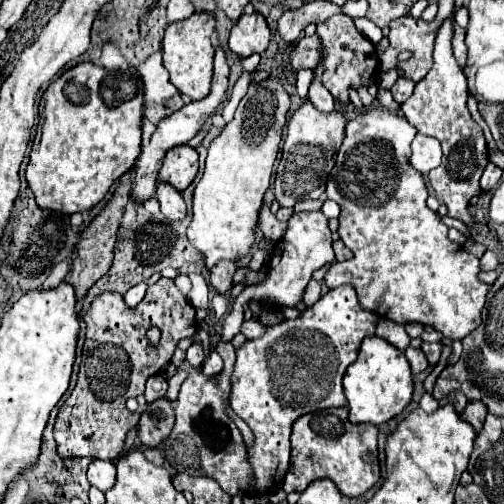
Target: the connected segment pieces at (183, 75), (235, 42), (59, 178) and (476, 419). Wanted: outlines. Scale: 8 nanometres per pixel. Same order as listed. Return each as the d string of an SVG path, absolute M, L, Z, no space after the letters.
M194 13L184 21L170 23L166 35L162 39L162 57L164 67L170 73L170 81L182 95L198 101L206 97L212 83L212 61L214 61L214 45L212 35L216 33L216 17L212 13Z
M254 11L244 13L232 27L228 47L240 57L248 57L252 53L262 53L268 47L268 41L270 41L270 29L266 17Z
M80 63L60 75L44 93L44 125L40 143L30 151L26 181L36 195L42 209L58 211L64 215L84 213L98 205L108 193L110 185L120 179L140 155L142 137L142 85L134 71L108 71L94 63Z
M470 401L466 405L466 409L462 411L462 419L468 421L476 429L476 433L480 433L484 419L486 419L486 413L488 411L486 411L486 405L482 405L482 401Z

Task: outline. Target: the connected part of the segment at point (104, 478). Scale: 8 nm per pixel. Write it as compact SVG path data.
M94 459L90 463L90 467L88 467L88 481L90 481L90 485L98 487L100 491L108 491L114 485L114 481L116 481L114 463Z

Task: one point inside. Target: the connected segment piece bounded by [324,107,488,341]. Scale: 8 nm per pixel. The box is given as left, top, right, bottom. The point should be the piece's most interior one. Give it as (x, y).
(405, 268)

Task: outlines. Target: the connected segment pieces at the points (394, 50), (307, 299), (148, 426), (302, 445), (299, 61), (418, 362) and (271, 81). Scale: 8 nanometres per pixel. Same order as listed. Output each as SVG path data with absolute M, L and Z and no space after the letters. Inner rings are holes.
M442 5L438 11L438 19L432 23L420 23L420 27L398 27L398 35L388 35L390 47L380 55L380 69L390 71L398 69L400 75L410 77L412 81L420 81L432 69L432 51L434 37L438 33L438 25L452 13L446 13L448 7ZM402 51L410 51L412 57L408 61L400 61L398 55Z
M312 279L306 287L303 295L303 302L306 306L312 306L321 297L321 283Z
M166 397L148 403L138 423L138 435L142 445L158 447L172 429L174 429L174 403Z
M348 407L306 413L292 427L290 467L284 475L286 493L302 493L314 479L332 479L342 495L360 497L380 479L378 465L378 429L370 423L354 425L348 421Z
M318 35L312 37L302 37L292 53L290 53L290 65L300 69L314 69L318 65L318 57L320 57L320 45L318 45Z
M408 347L404 353L406 353L406 359L408 359L410 367L412 367L412 373L422 373L428 367L428 361L426 361L426 357L424 357L424 353L420 349Z
M268 77L262 83L250 85L234 119L210 143L204 175L194 189L192 221L186 233L190 245L204 255L206 269L212 269L222 259L238 263L256 243L260 207L270 185L288 107L290 97L280 77Z

